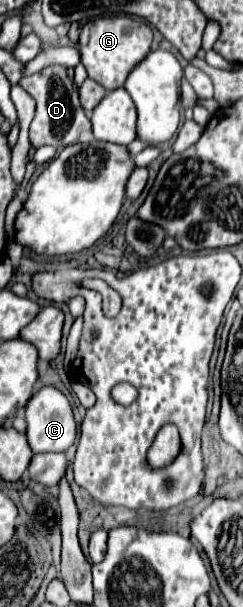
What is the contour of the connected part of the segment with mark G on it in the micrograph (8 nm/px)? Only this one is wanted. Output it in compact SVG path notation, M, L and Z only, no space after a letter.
M118 16L118 18L96 18L88 22L82 28L78 48L82 54L82 64L88 72L88 78L104 86L106 90L116 90L124 86L126 76L132 72L132 68L144 60L152 46L152 30L148 24L130 18L130 16Z

